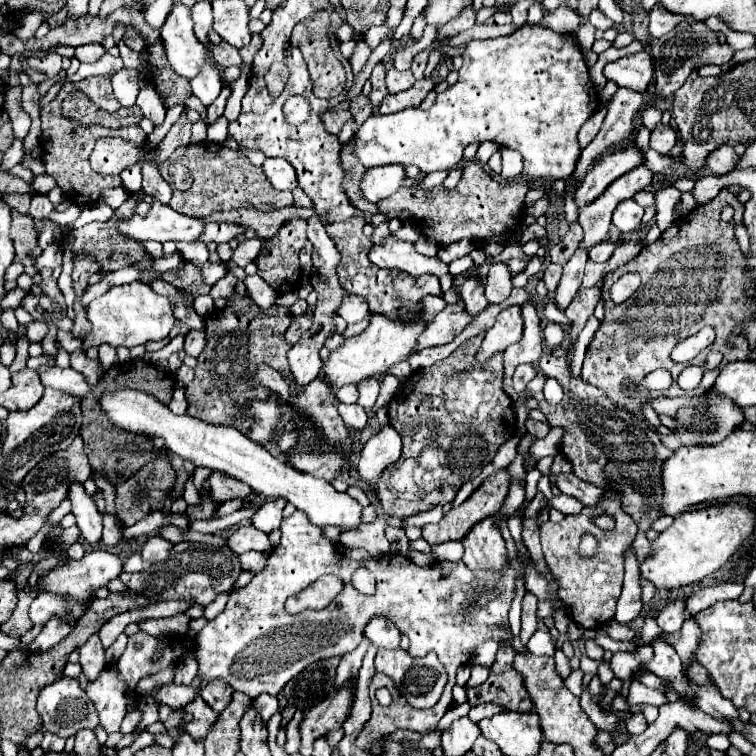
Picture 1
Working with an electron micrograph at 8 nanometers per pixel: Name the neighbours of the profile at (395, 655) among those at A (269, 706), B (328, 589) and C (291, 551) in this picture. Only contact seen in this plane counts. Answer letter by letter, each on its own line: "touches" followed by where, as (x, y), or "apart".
A: apart
B: apart
C: touches (416, 658)

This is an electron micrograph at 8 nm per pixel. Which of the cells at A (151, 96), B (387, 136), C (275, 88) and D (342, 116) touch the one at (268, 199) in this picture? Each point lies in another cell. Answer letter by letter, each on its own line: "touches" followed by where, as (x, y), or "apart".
A: apart
B: apart
C: apart
D: apart

